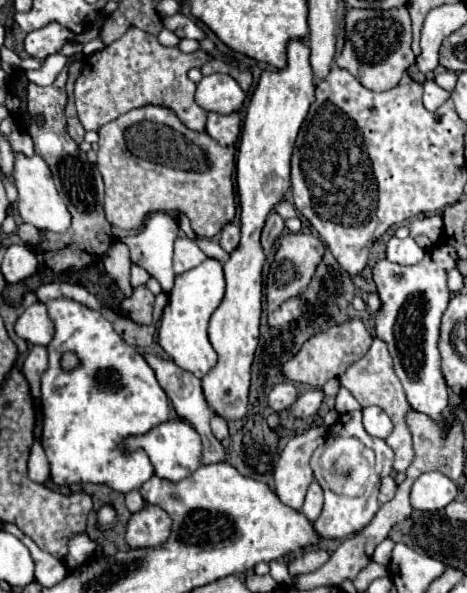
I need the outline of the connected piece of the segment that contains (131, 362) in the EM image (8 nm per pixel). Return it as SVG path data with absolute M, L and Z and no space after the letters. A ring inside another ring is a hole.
M61 297L58 299L53 299L47 303L47 311L49 311L49 317L55 325L55 333L53 333L53 339L51 343L47 345L47 353L49 353L49 367L45 369L45 373L41 375L41 403L43 403L43 437L41 437L41 443L43 443L43 449L45 449L45 455L49 459L49 465L51 465L51 479L53 483L57 485L73 485L73 483L105 483L109 485L111 489L119 491L119 493L129 493L133 489L139 489L141 483L145 483L145 479L149 479L153 475L153 465L149 461L149 457L145 455L145 451L137 449L137 451L125 451L123 449L123 443L127 437L137 437L137 435L143 435L147 433L149 429L153 429L157 423L163 423L165 419L169 419L169 399L165 395L165 391L161 389L161 385L157 383L155 379L155 371L149 367L149 363L145 361L145 357L133 349L131 345L127 345L111 327L111 323L99 313L99 311L93 311L77 301L71 301L71 299L66 299ZM71 351L77 355L79 359L79 365L71 371L65 371L61 367L61 359L63 355Z

